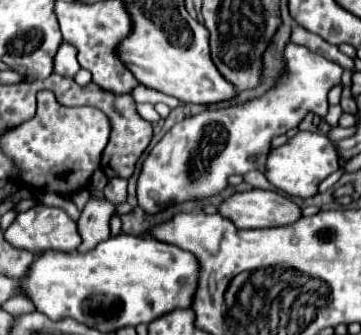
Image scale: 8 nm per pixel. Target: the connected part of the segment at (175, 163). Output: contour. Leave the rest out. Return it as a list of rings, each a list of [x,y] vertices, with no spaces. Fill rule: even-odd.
[[[286,43],[284,69],[270,91],[240,105],[186,117],[152,147],[136,183],[138,205],[148,213],[156,213],[162,205],[216,195],[228,185],[232,173],[244,175],[258,165],[264,167],[274,135],[284,135],[288,129],[298,127],[308,113],[326,115],[328,91],[340,83],[342,71],[338,63],[328,61],[308,47]],[[248,155],[258,155],[258,165],[250,163]]]

